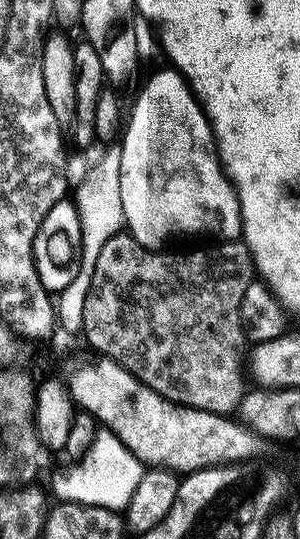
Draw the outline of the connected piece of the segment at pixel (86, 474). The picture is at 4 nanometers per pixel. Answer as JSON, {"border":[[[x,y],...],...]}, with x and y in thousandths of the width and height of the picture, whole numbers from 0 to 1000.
{"border":[[[363,800],[330,801],[327,811],[317,813],[317,816],[293,829],[293,837],[273,842],[270,848],[257,850],[243,861],[247,865],[240,865],[237,870],[210,881],[210,885],[193,885],[180,892],[180,907],[187,913],[193,913],[190,928],[207,933],[243,933],[250,937],[317,937],[337,944],[377,944],[383,948],[417,946],[420,937],[440,926],[440,911],[453,911],[453,896],[467,896],[467,889],[473,887],[480,876],[477,857],[460,855],[453,852],[453,844],[440,844],[440,837],[427,837],[427,829],[413,829],[413,822],[400,822],[400,814],[387,814],[387,807]]]}

